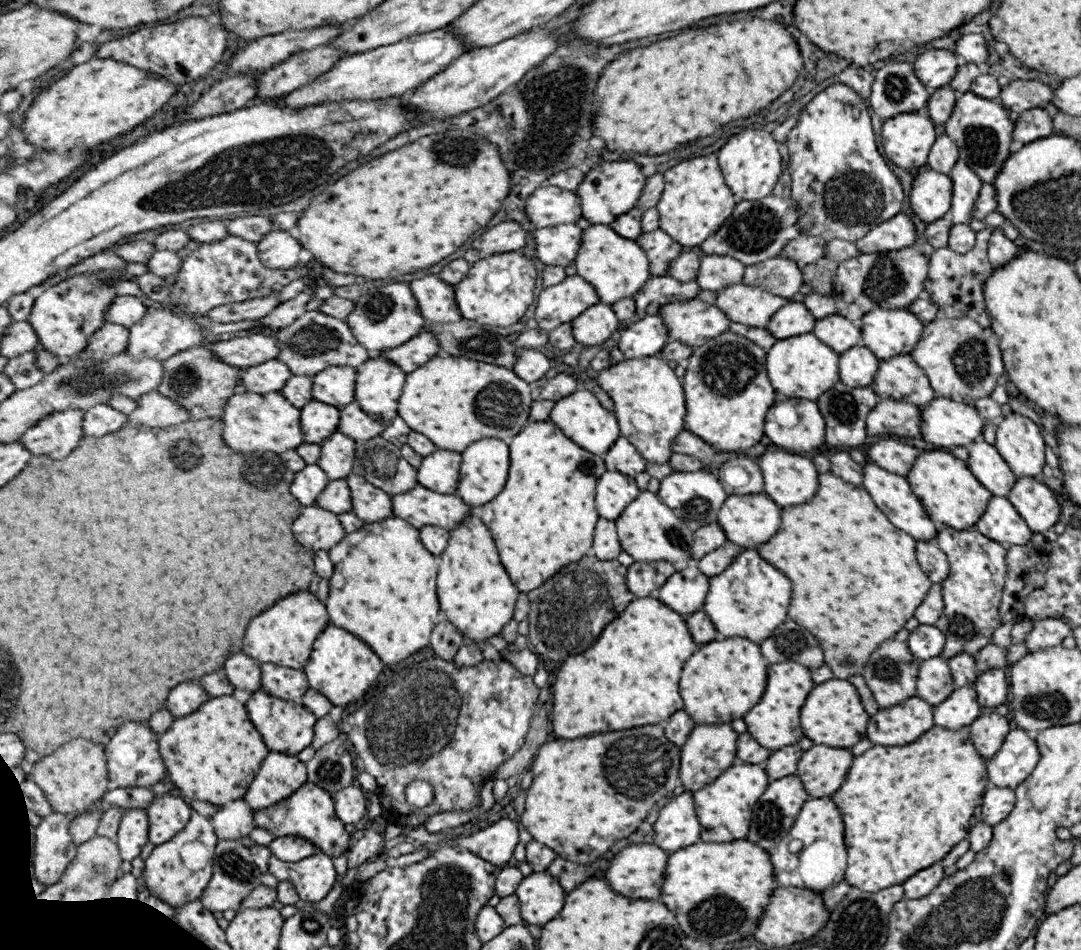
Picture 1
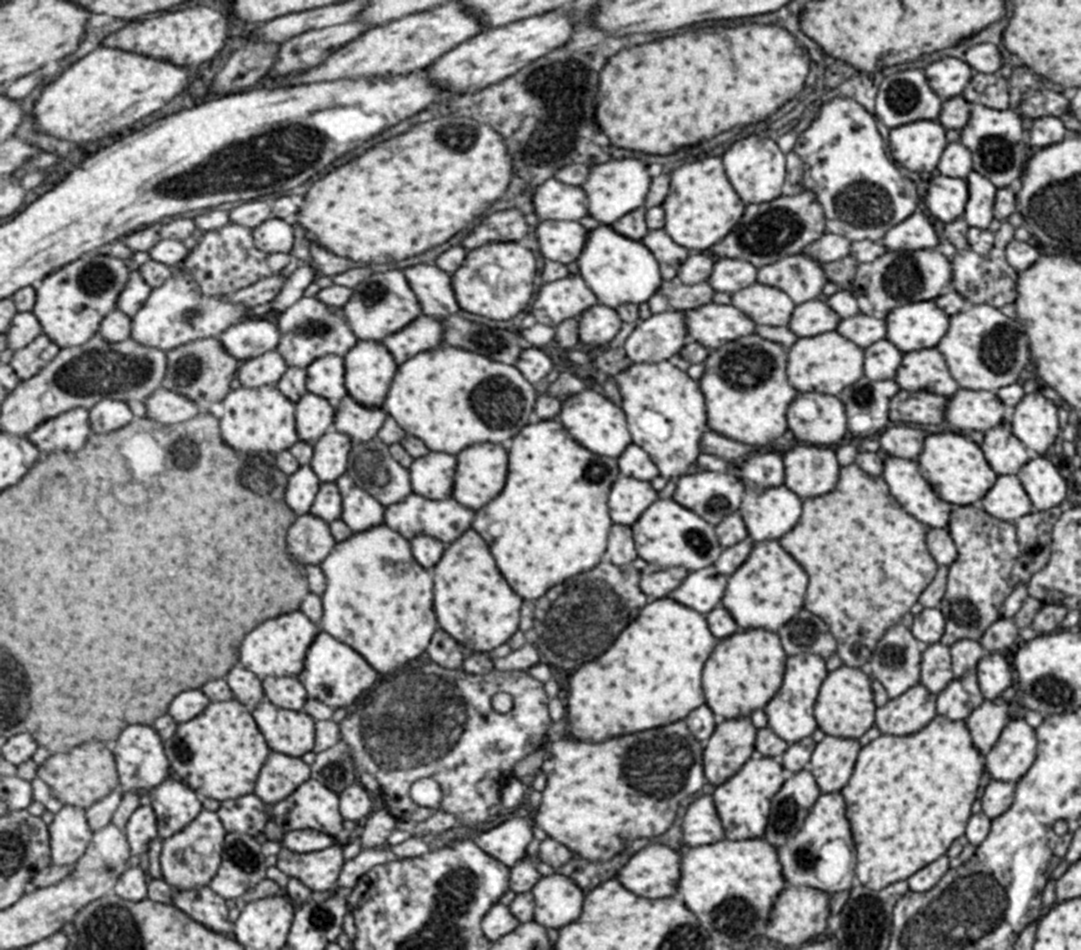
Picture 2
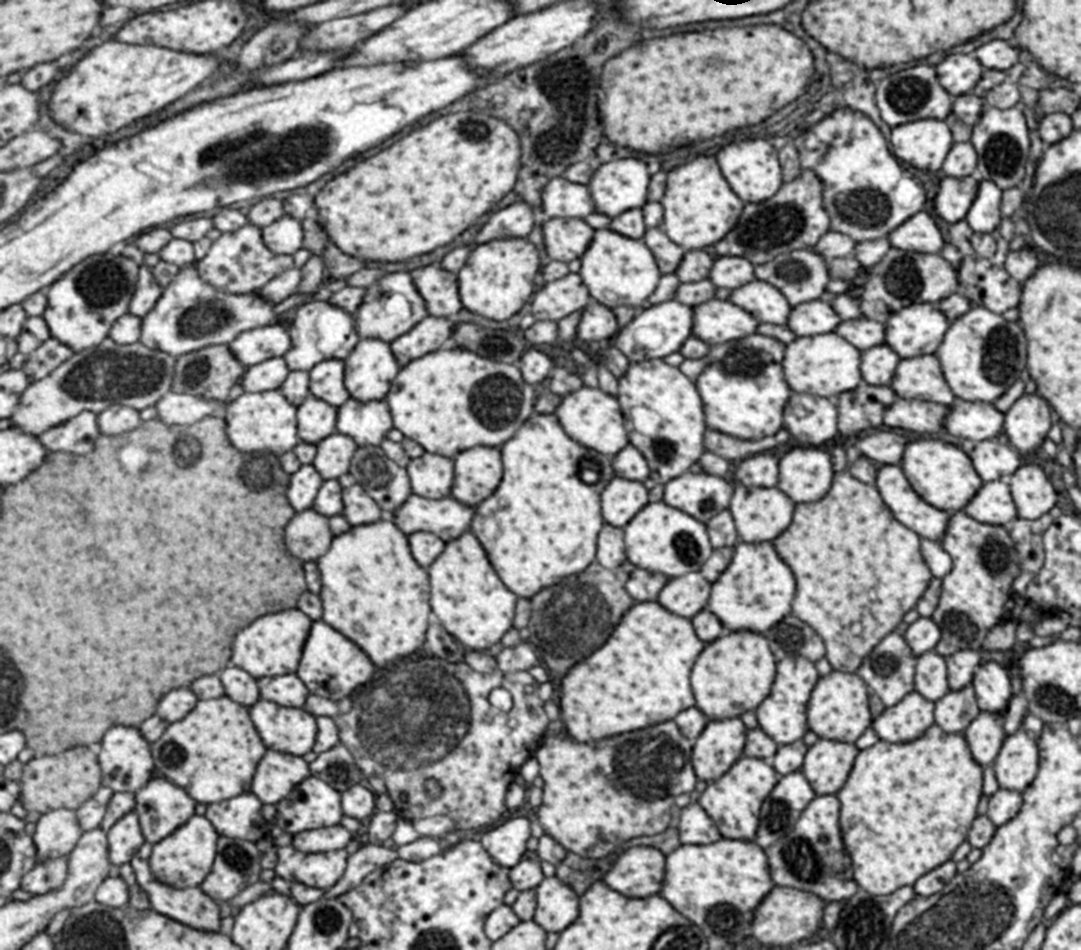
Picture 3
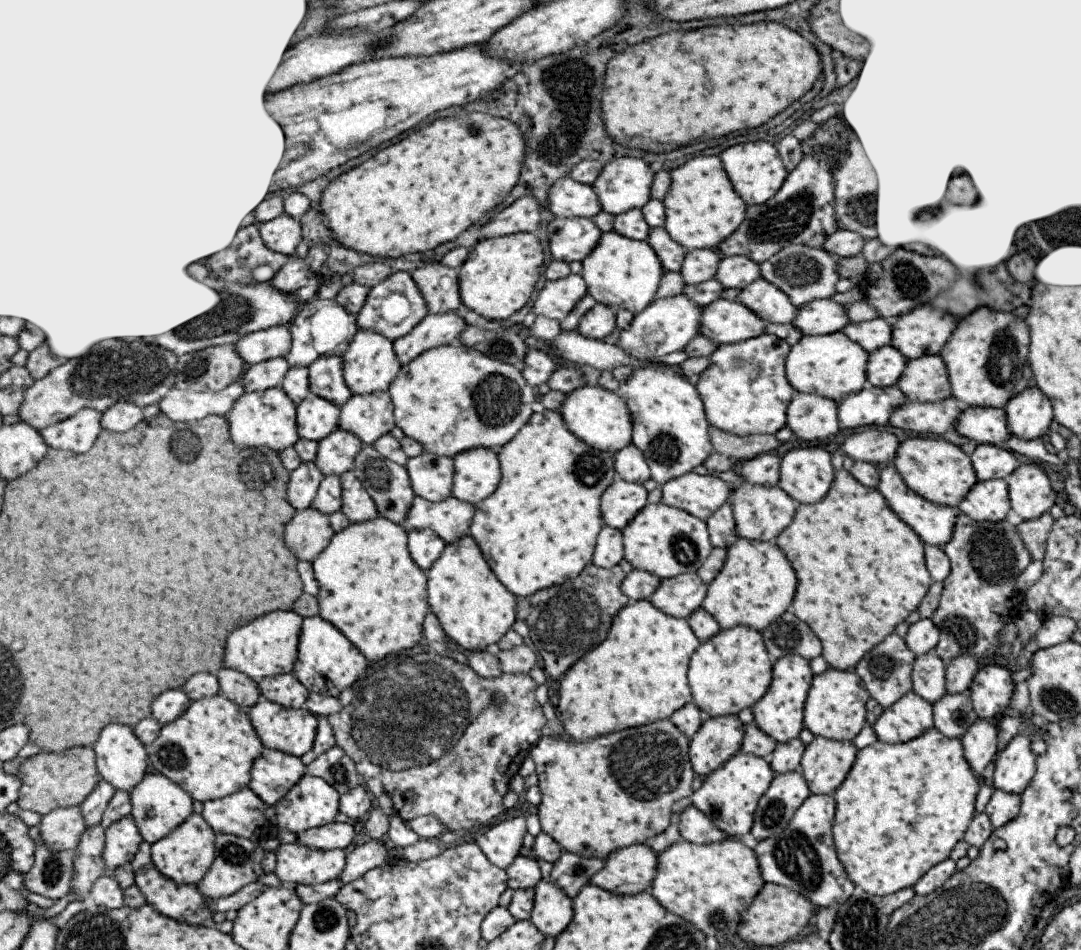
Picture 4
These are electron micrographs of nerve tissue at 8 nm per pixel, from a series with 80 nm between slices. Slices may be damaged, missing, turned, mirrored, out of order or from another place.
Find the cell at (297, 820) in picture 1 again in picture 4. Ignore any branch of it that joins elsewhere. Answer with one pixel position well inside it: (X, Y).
(314, 802)

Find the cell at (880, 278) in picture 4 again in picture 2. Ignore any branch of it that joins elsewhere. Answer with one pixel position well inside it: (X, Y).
(895, 279)

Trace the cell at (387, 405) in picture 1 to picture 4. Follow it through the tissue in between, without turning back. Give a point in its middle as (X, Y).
(372, 365)

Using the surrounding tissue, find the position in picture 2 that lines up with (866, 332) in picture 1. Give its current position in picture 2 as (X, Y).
(886, 328)

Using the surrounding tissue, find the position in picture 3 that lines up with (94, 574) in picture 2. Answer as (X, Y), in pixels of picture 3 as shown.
(92, 573)

